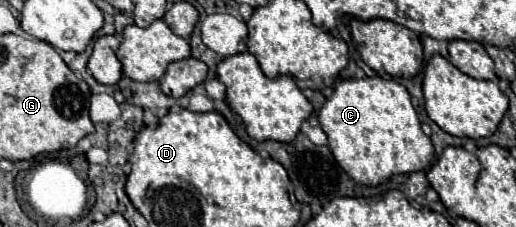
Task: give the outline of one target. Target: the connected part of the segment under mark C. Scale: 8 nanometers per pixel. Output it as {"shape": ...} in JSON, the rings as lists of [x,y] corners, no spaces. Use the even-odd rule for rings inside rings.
{"shape":[[[344,79],[334,87],[332,97],[318,113],[322,131],[328,135],[328,145],[346,171],[360,185],[378,185],[398,173],[414,173],[428,169],[434,159],[434,145],[420,129],[420,119],[412,107],[410,93],[404,85],[382,79]]]}

